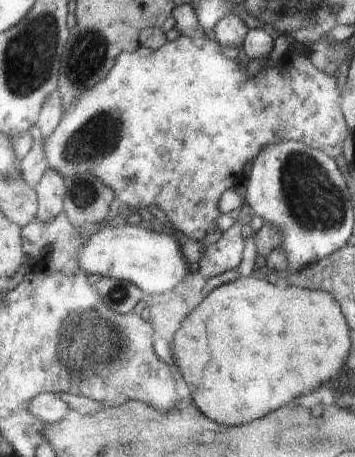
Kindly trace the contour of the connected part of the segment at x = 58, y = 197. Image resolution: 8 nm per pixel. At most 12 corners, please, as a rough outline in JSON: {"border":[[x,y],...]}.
{"border":[[48,167],[35,189],[45,225],[64,211],[64,179]]}

